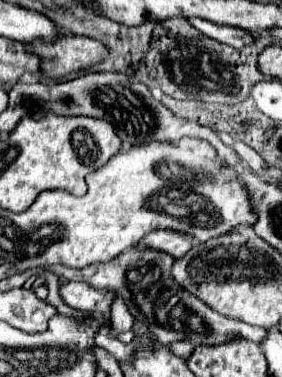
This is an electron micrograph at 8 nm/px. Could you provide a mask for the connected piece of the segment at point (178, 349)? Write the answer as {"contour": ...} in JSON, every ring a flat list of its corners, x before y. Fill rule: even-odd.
{"contour":[[174,341,174,343,170,343,168,347,170,347,170,351,172,351,174,355,178,355,178,357,182,357,182,359,190,357,190,353,192,353,192,349,194,349,192,343,184,343,184,341]]}

